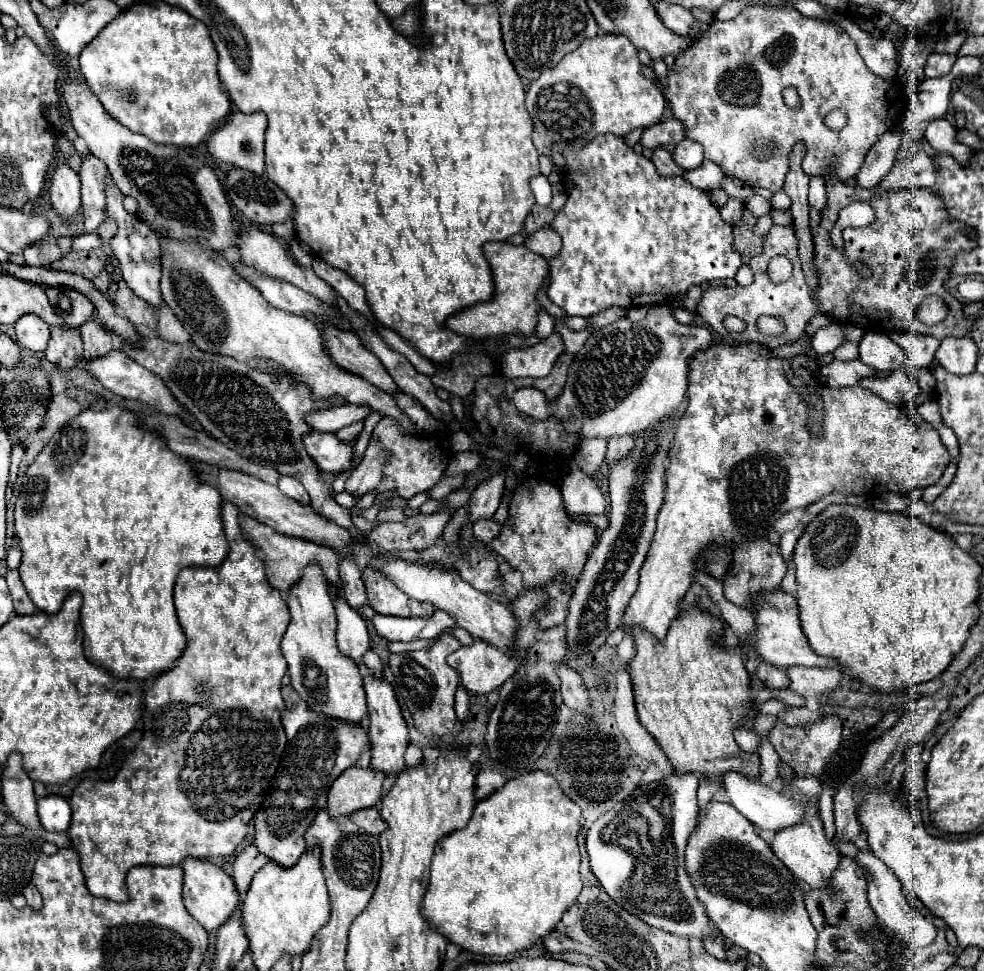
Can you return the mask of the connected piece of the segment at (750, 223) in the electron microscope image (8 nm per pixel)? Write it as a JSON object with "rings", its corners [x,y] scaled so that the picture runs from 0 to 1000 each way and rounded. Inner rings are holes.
{"rings":[[[757,218],[753,229],[747,231],[747,257],[751,262],[761,262],[761,264],[767,264],[773,260],[773,251],[775,251],[775,245],[767,243],[765,241],[765,233],[767,233],[767,225]]]}

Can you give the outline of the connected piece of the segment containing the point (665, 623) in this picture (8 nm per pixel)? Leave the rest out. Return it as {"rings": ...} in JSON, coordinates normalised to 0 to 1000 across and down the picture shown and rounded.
{"rings":[[[727,354],[721,356],[718,360],[710,360],[704,365],[704,369],[700,371],[700,402],[698,402],[698,422],[690,433],[690,451],[688,451],[688,443],[686,443],[686,453],[684,453],[684,461],[680,465],[680,482],[678,482],[678,509],[676,509],[676,517],[672,521],[672,527],[668,531],[668,548],[664,552],[662,564],[658,568],[655,581],[651,585],[649,591],[649,606],[647,610],[641,614],[641,620],[637,624],[637,630],[633,634],[631,647],[633,649],[641,649],[643,643],[649,643],[651,647],[655,647],[658,651],[662,651],[668,657],[674,657],[678,653],[678,647],[682,643],[682,639],[688,634],[690,630],[690,622],[702,601],[702,593],[706,589],[704,585],[704,577],[706,573],[718,562],[718,558],[723,556],[751,556],[751,554],[759,554],[759,550],[775,550],[779,548],[777,544],[784,542],[794,529],[798,529],[800,525],[806,523],[820,523],[822,519],[834,515],[840,509],[871,509],[871,511],[895,511],[897,507],[922,507],[922,505],[930,505],[930,503],[942,503],[944,498],[950,498],[962,478],[964,478],[964,468],[960,457],[956,455],[954,445],[936,430],[936,426],[928,420],[928,424],[918,422],[912,416],[899,414],[897,410],[893,410],[891,406],[875,400],[873,395],[869,398],[859,398],[859,400],[845,400],[836,393],[830,393],[824,398],[824,406],[832,408],[836,414],[836,428],[834,428],[834,437],[832,437],[832,447],[824,447],[822,445],[822,414],[816,410],[816,406],[812,406],[812,402],[802,393],[802,387],[806,385],[804,381],[804,371],[802,369],[790,369],[786,365],[782,365],[779,358],[771,356],[771,354],[751,354],[751,356],[737,356],[737,354]]]}

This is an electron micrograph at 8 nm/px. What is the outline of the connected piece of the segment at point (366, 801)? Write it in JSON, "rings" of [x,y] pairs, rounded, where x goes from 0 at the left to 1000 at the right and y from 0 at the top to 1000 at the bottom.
{"rings":[[[357,789],[349,795],[334,814],[332,834],[336,840],[363,836],[367,832],[379,832],[387,824],[391,799],[379,791]]]}

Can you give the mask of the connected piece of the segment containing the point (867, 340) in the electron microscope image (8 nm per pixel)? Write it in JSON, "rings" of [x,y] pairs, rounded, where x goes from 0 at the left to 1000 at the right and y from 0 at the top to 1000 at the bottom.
{"rings":[[[879,342],[873,352],[873,369],[877,375],[889,381],[912,381],[918,379],[924,369],[920,360],[896,342]]]}

